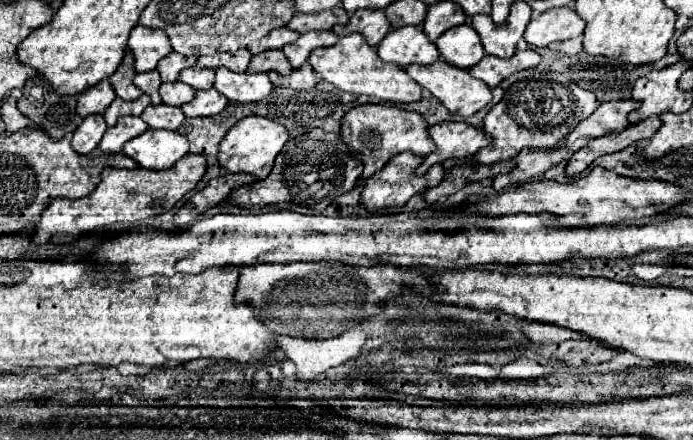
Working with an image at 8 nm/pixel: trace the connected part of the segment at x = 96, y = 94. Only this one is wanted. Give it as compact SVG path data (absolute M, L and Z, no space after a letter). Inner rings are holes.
M102 80L96 86L88 88L86 92L80 92L76 96L78 106L76 112L84 118L88 114L104 114L104 110L112 104L112 100L116 98L114 88L110 86L110 80Z

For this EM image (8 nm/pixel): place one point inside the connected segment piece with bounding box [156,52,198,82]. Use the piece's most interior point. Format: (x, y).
(169, 67)

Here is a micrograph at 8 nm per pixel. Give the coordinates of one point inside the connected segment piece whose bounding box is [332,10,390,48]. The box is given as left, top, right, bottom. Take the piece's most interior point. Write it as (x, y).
(373, 24)

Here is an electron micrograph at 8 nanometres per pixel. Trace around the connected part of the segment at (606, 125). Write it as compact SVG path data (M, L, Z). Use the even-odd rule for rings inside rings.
M618 100L618 102L604 102L596 108L596 112L588 118L588 120L582 120L568 136L566 136L566 142L574 142L576 138L580 136L586 136L586 138L598 138L598 136L606 136L606 134L612 134L612 132L622 132L626 126L628 126L628 114L636 108L636 104L632 100Z

